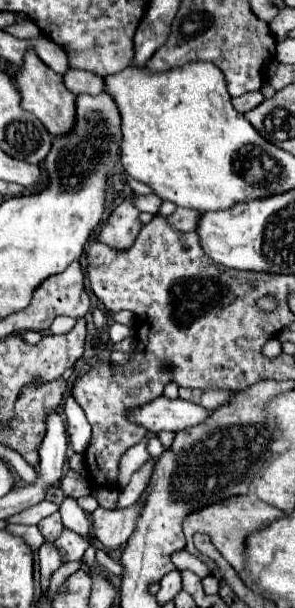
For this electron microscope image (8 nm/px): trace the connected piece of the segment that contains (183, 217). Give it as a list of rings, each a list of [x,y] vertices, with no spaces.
[[[177,207],[177,209],[173,211],[173,215],[169,215],[169,223],[171,223],[177,231],[195,231],[195,229],[197,229],[197,219],[201,219],[201,215],[203,215],[203,211]]]

